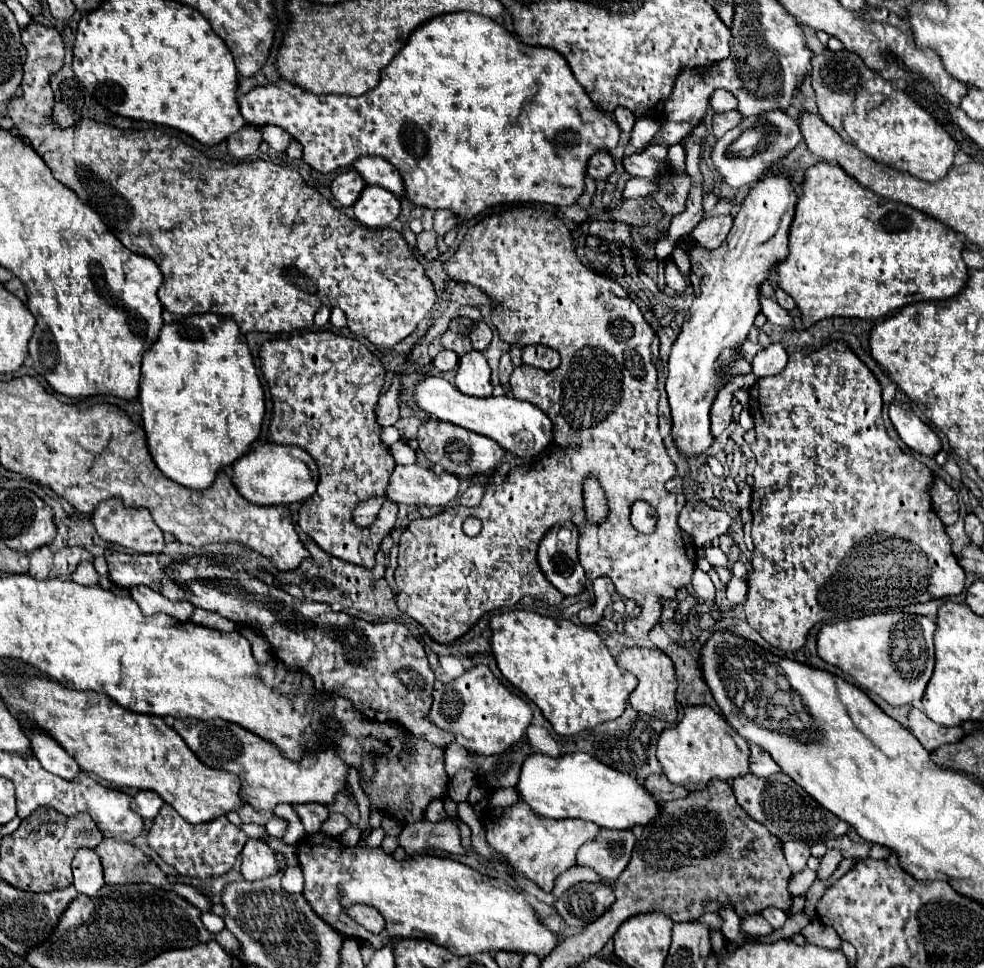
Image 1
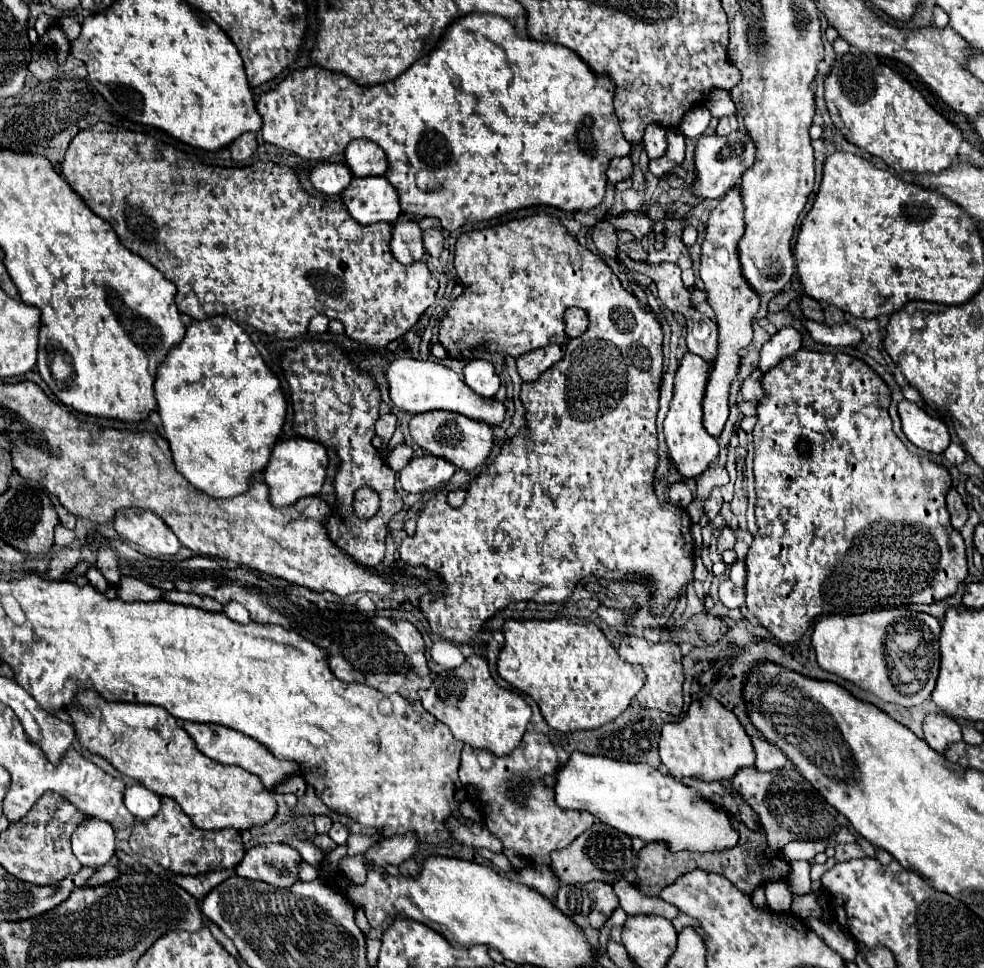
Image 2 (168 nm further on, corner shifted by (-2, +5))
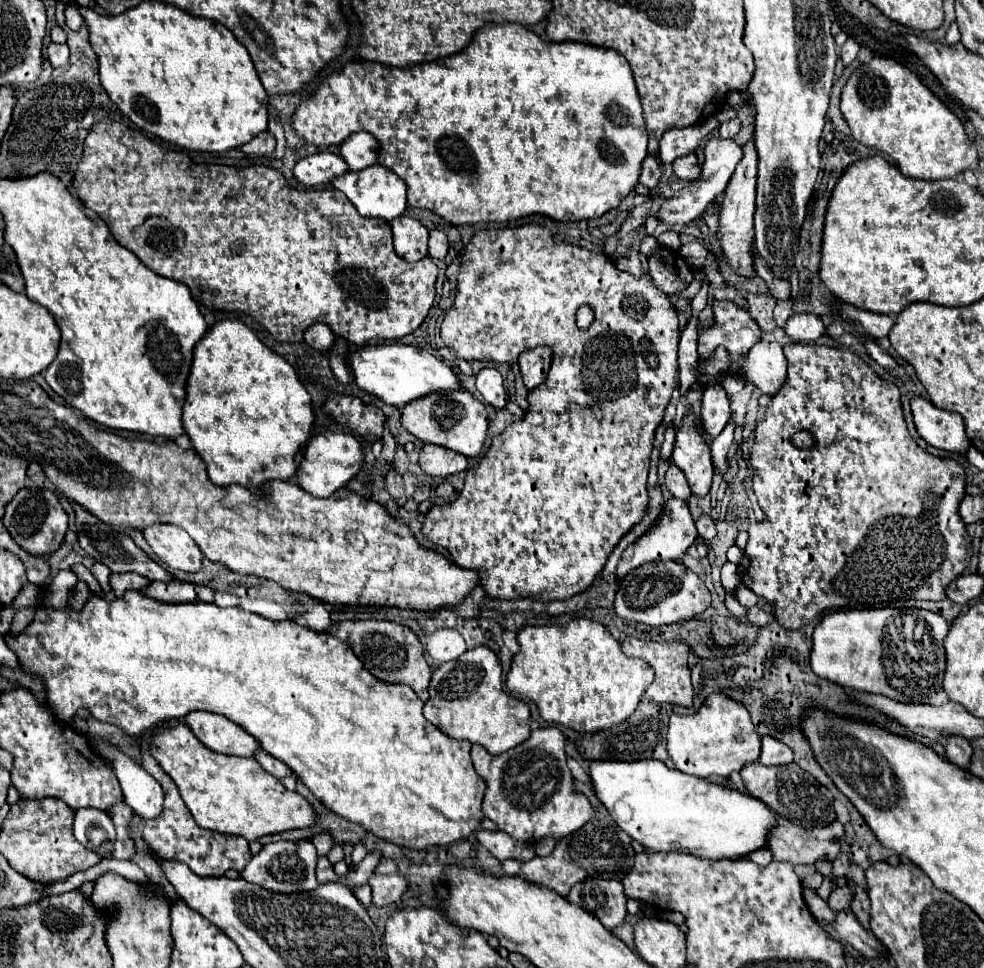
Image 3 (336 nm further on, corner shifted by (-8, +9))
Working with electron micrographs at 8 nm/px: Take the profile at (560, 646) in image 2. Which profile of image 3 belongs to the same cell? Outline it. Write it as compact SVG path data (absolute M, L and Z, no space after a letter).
M574 620L566 626L559 624L526 625L518 632L520 652L512 660L512 668L506 678L510 692L530 698L536 702L540 716L546 722L562 724L578 732L598 732L614 724L624 722L638 706L644 690L654 680L652 666L642 658L628 658L614 636L598 622L592 620Z

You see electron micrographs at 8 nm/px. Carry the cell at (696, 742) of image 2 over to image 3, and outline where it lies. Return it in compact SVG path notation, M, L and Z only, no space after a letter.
M722 692L710 694L692 716L672 716L668 726L668 754L674 768L698 778L716 780L740 772L760 756L760 736L754 730L748 710Z

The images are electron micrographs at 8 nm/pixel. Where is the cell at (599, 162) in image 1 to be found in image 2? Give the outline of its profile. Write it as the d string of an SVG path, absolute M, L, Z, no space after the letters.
M620 156L620 158L612 158L610 160L610 166L606 170L606 176L608 176L610 184L616 184L620 180L630 178L630 174L632 174L632 160L630 160L630 156Z

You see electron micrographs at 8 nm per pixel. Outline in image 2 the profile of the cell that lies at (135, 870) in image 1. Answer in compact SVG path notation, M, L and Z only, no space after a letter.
M114 856L112 862L108 862L106 866L98 868L98 870L94 872L94 876L88 880L88 882L90 882L88 886L98 886L98 884L106 884L106 882L116 880L116 878L120 876L120 868L118 868L118 864L120 864L120 860Z

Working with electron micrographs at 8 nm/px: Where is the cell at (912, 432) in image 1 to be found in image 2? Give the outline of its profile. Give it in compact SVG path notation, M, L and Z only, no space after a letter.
M902 400L898 404L898 414L902 420L902 432L912 444L934 454L942 454L948 448L950 434L948 426L942 420L932 418L930 414L926 414L922 408L908 400Z

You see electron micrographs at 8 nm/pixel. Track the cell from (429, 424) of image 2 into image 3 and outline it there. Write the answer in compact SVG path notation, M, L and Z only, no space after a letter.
M458 388L438 394L426 394L426 398L408 402L402 408L402 426L426 444L438 444L464 456L478 456L486 440L488 414L486 406L478 402L466 388Z

